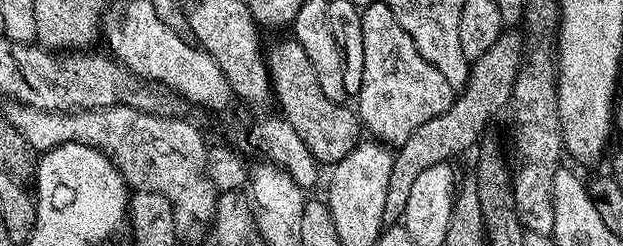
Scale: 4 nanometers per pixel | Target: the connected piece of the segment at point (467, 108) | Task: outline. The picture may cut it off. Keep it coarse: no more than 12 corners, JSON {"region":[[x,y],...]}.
{"region":[[501,31],[471,60],[446,113],[395,148],[385,224],[403,220],[430,165],[481,142],[512,102],[523,34]]}

